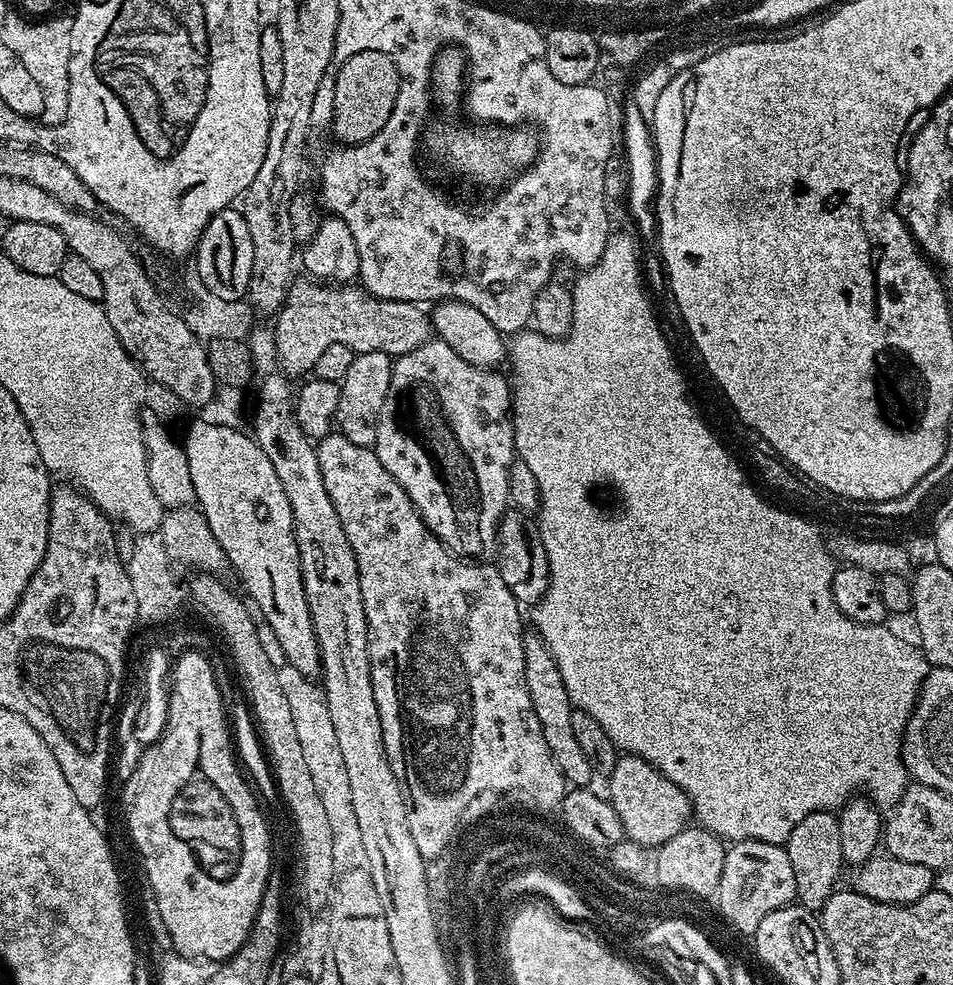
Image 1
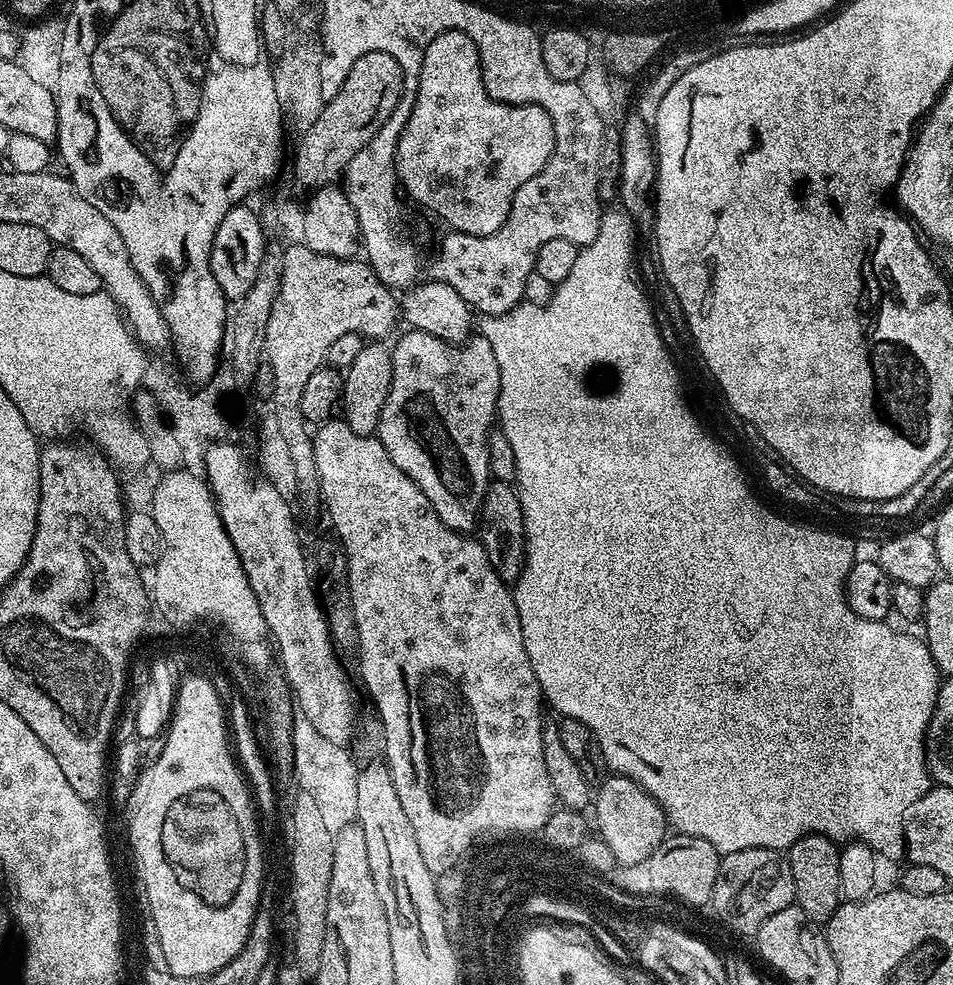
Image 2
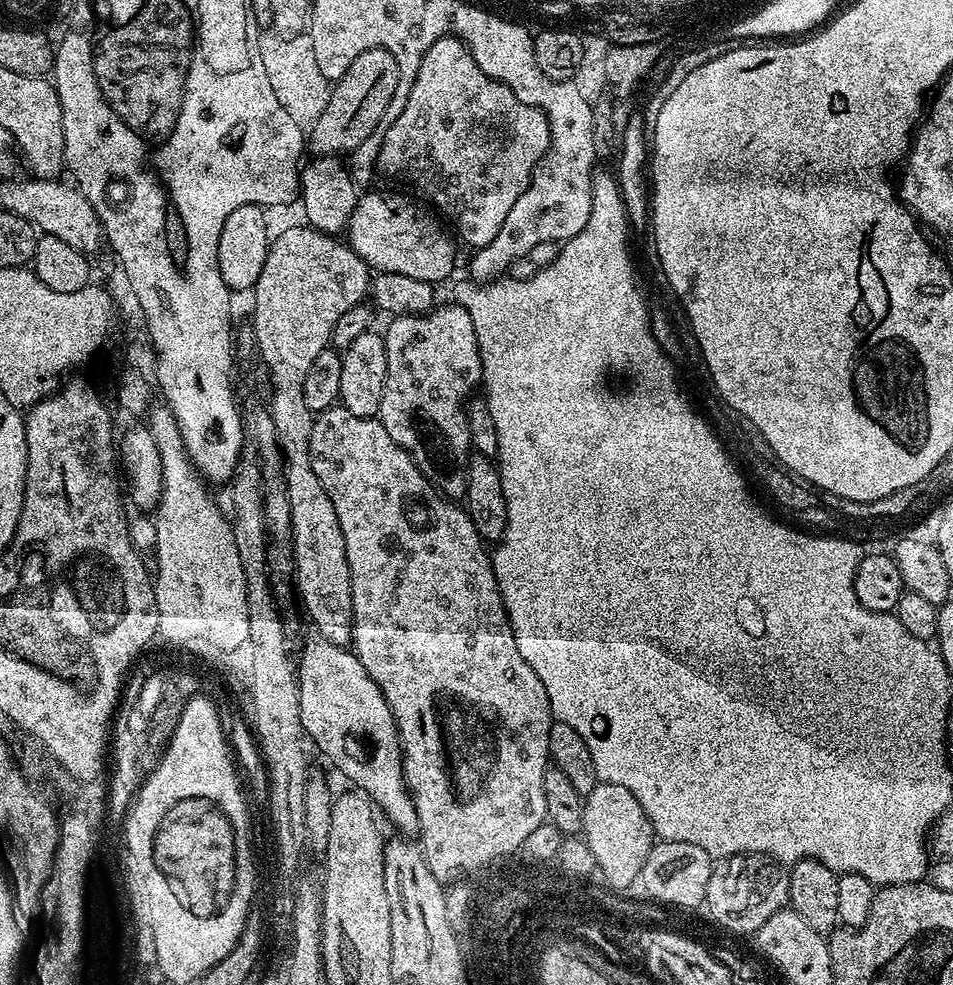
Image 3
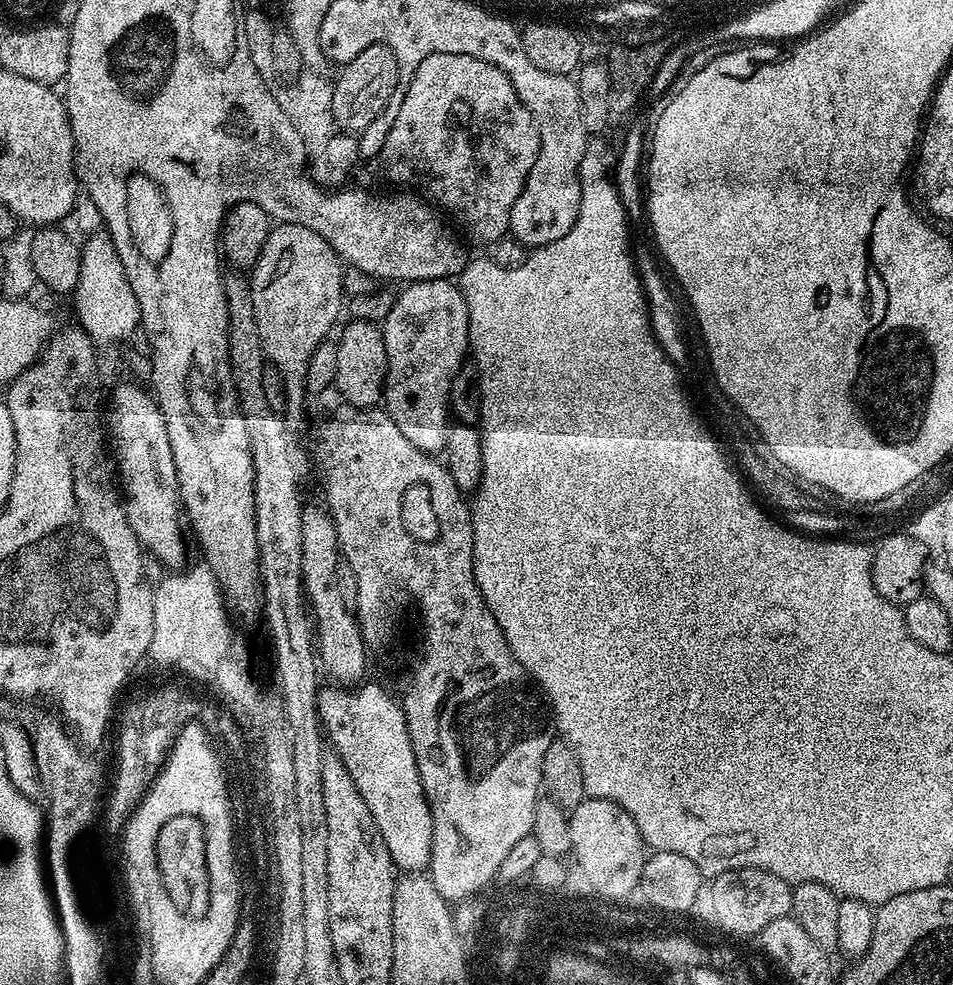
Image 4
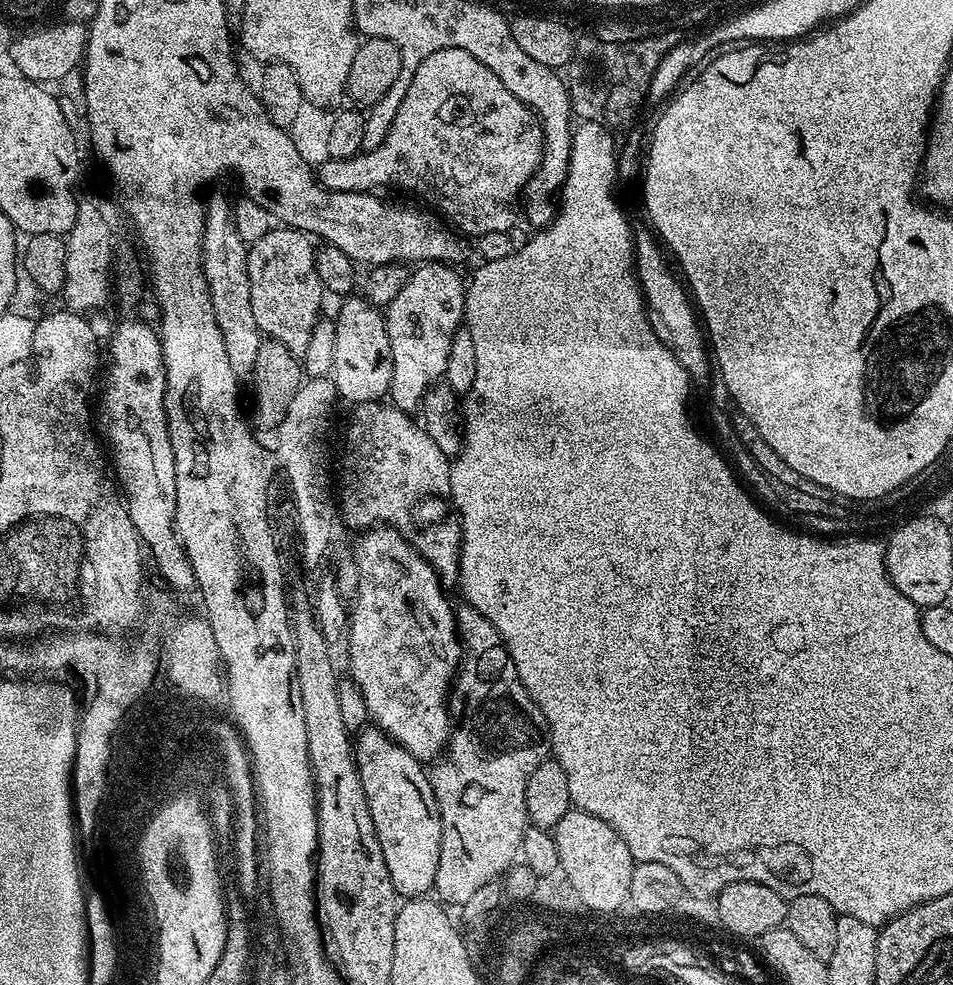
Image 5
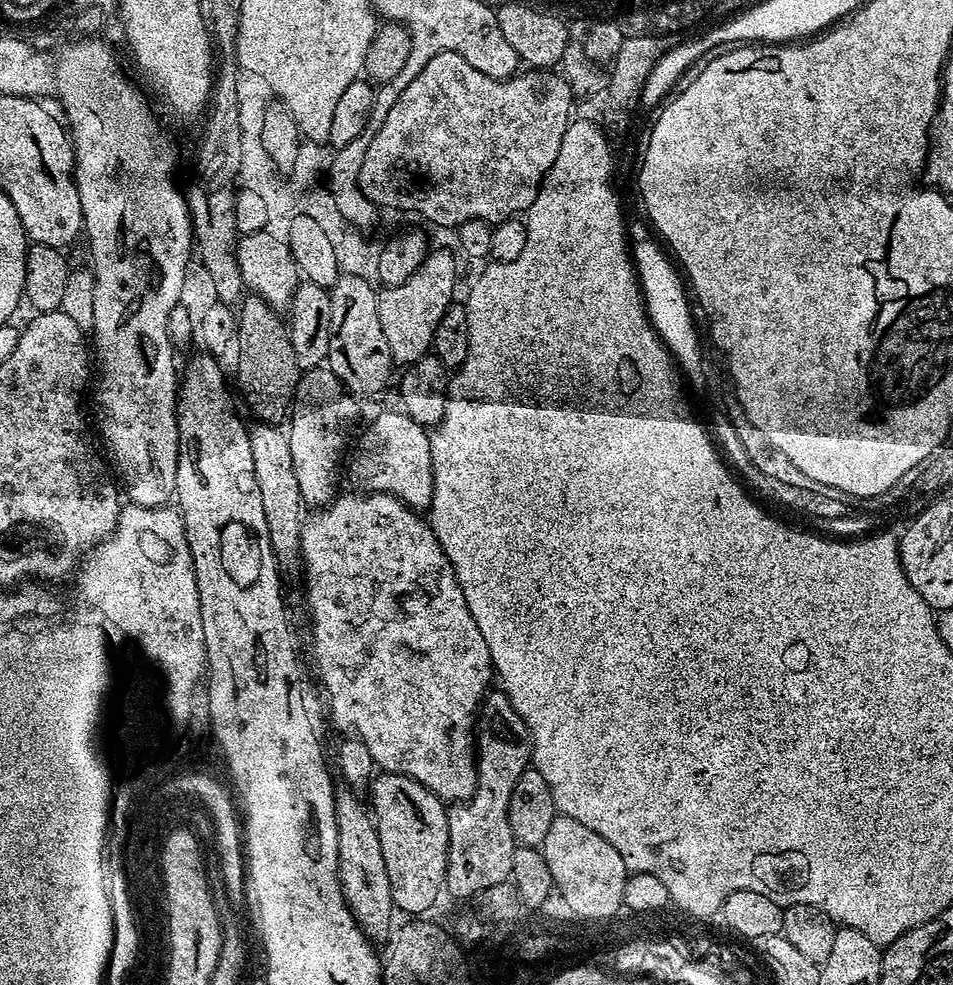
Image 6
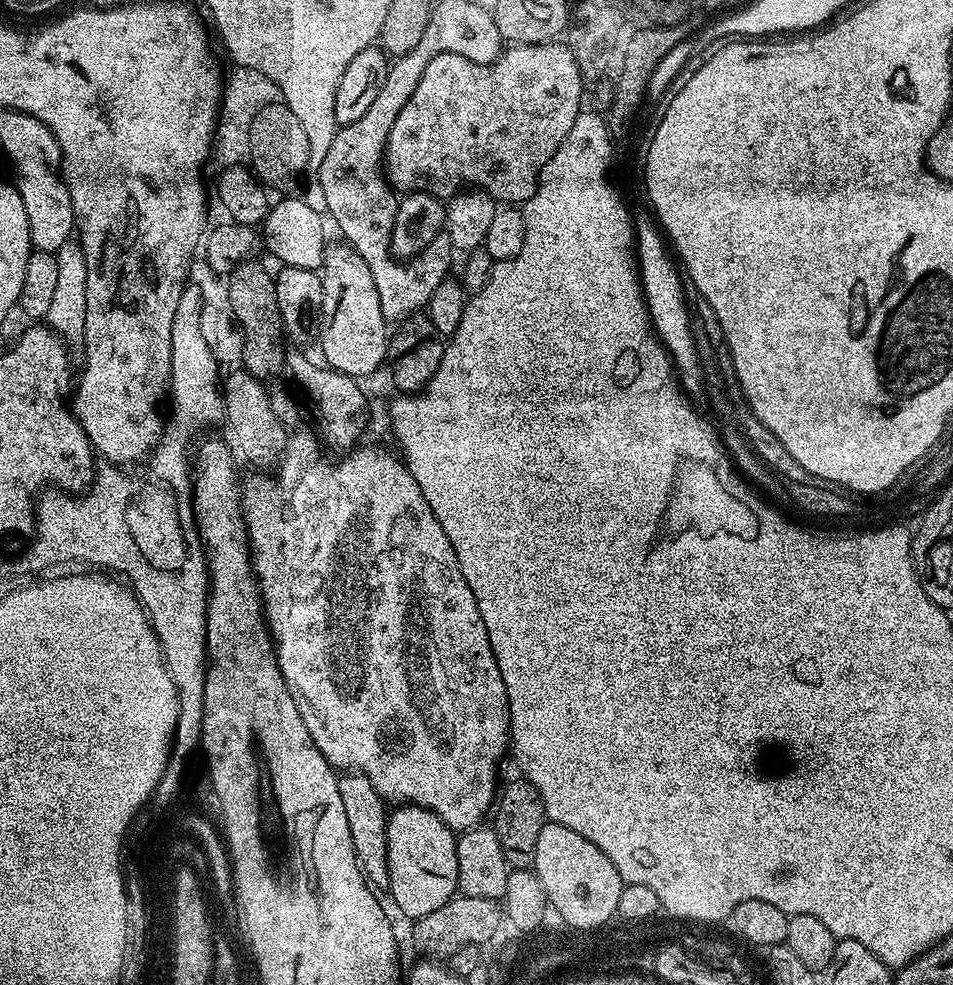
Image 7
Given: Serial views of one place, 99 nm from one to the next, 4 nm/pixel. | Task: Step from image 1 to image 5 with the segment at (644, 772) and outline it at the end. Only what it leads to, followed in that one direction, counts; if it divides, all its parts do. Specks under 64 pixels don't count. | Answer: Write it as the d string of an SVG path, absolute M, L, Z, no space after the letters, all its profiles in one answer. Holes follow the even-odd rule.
M569 810L562 818L562 822L556 824L554 835L558 846L560 866L564 867L567 872L572 872L572 884L580 888L580 896L584 896L588 904L596 904L596 908L612 908L614 904L620 904L620 896L626 895L626 890L630 885L634 861L630 854L630 846L626 846L618 830L614 830L614 826L602 822L602 818L594 814Z

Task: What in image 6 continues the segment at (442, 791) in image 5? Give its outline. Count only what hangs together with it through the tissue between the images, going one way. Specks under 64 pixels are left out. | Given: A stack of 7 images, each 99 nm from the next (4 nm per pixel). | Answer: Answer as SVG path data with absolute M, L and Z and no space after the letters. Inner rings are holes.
M502 690L489 691L488 695L484 697L483 704L480 705L479 715L482 719L478 724L478 761L476 768L476 789L469 800L457 803L455 806L448 808L448 865L446 866L446 878L444 883L446 885L447 895L452 896L472 896L484 891L490 886L498 886L505 883L512 875L512 863L514 862L514 850L518 847L514 834L510 828L510 796L514 794L514 786L518 782L518 778L522 778L522 774L532 764L532 736L528 733L528 723L520 717L518 710L514 708L510 702L510 698Z

